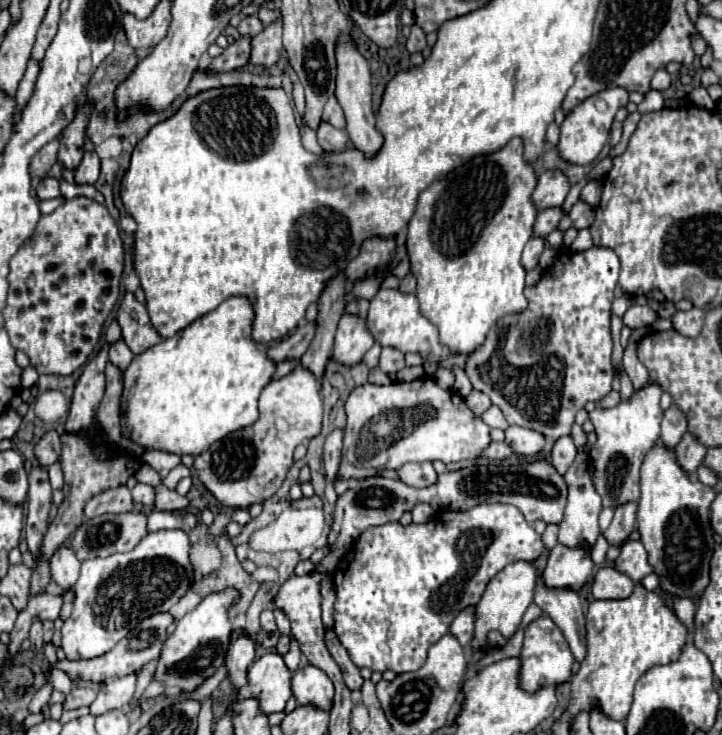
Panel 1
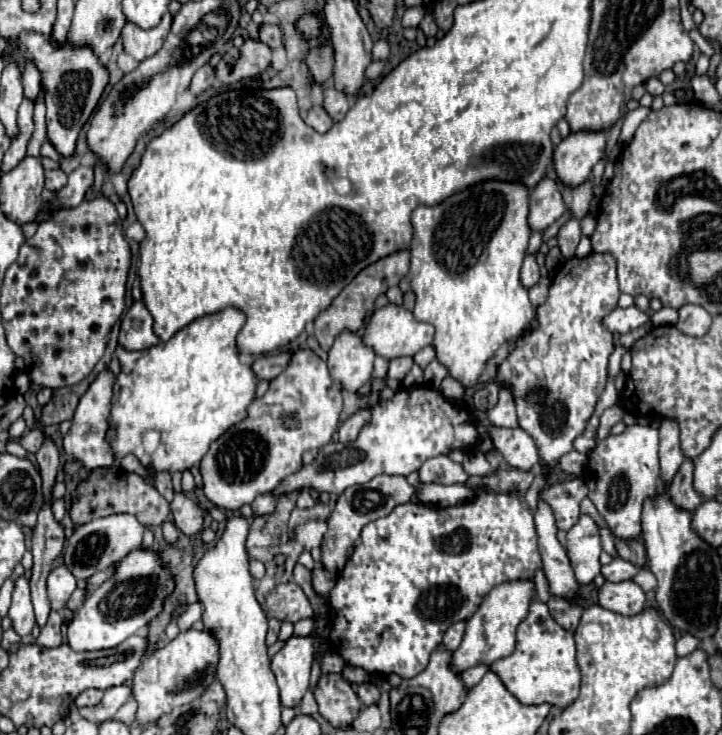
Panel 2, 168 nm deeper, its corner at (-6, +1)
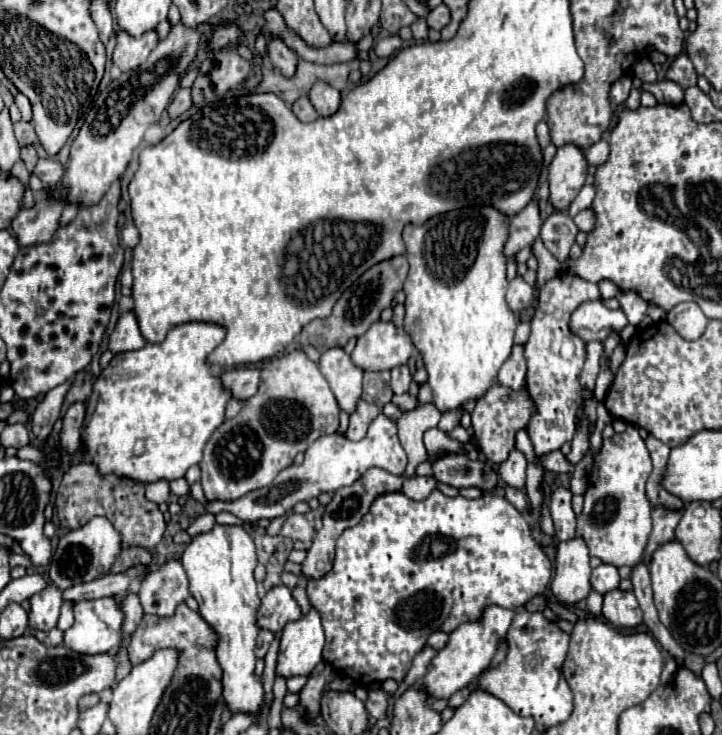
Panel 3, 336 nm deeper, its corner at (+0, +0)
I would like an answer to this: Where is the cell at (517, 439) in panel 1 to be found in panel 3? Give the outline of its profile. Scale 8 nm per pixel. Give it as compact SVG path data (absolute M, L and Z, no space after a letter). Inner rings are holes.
M513 449L509 457L499 465L499 477L517 489L525 487L525 469L527 469L527 459L521 451Z

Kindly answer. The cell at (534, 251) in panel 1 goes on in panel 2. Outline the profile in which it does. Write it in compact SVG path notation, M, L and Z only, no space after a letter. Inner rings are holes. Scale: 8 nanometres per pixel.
M527 256L525 262L523 262L523 268L521 268L521 284L523 288L531 288L539 282L539 266L535 262L535 256Z

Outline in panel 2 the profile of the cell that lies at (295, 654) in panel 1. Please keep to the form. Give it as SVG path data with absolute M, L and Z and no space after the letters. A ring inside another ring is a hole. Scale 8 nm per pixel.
M307 618L304 620L300 620L296 624L294 624L294 636L307 636L309 635L315 626L315 622L313 618Z

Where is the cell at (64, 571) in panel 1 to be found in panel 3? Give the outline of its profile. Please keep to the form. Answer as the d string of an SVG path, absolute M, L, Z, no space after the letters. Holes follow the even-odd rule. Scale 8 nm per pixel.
M49 583L43 591L35 593L31 599L31 615L29 615L29 627L37 627L43 631L49 631L57 625L59 611L61 611L61 591L55 583Z

